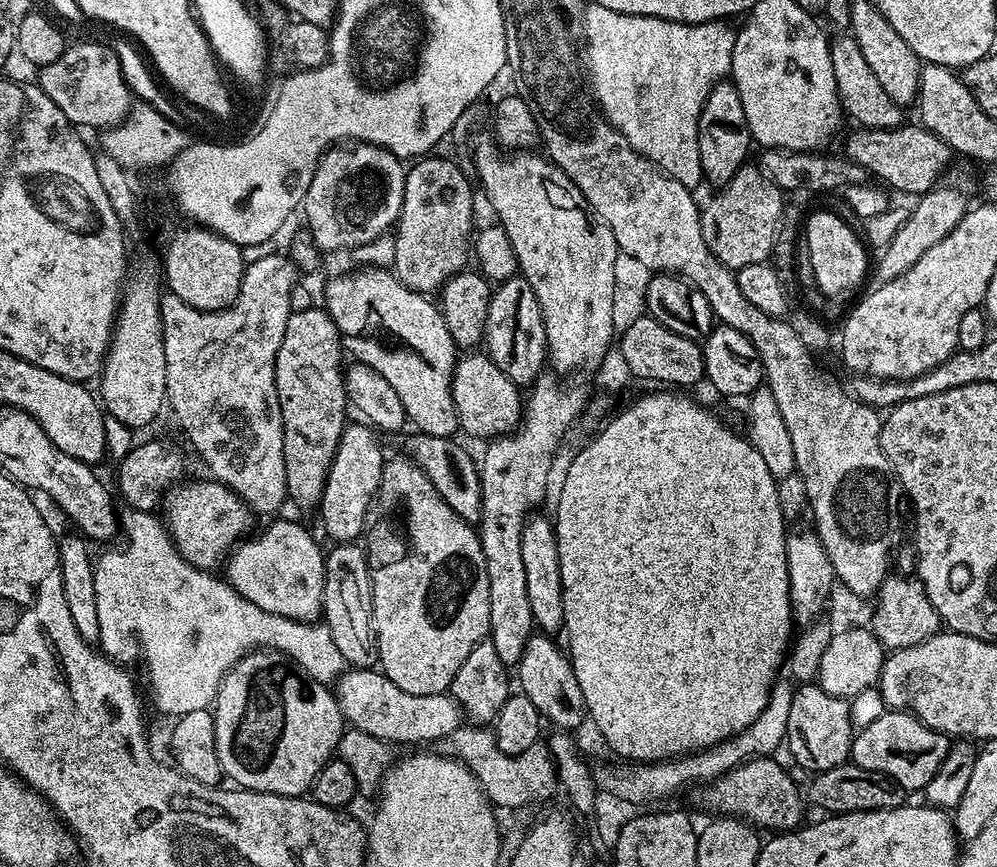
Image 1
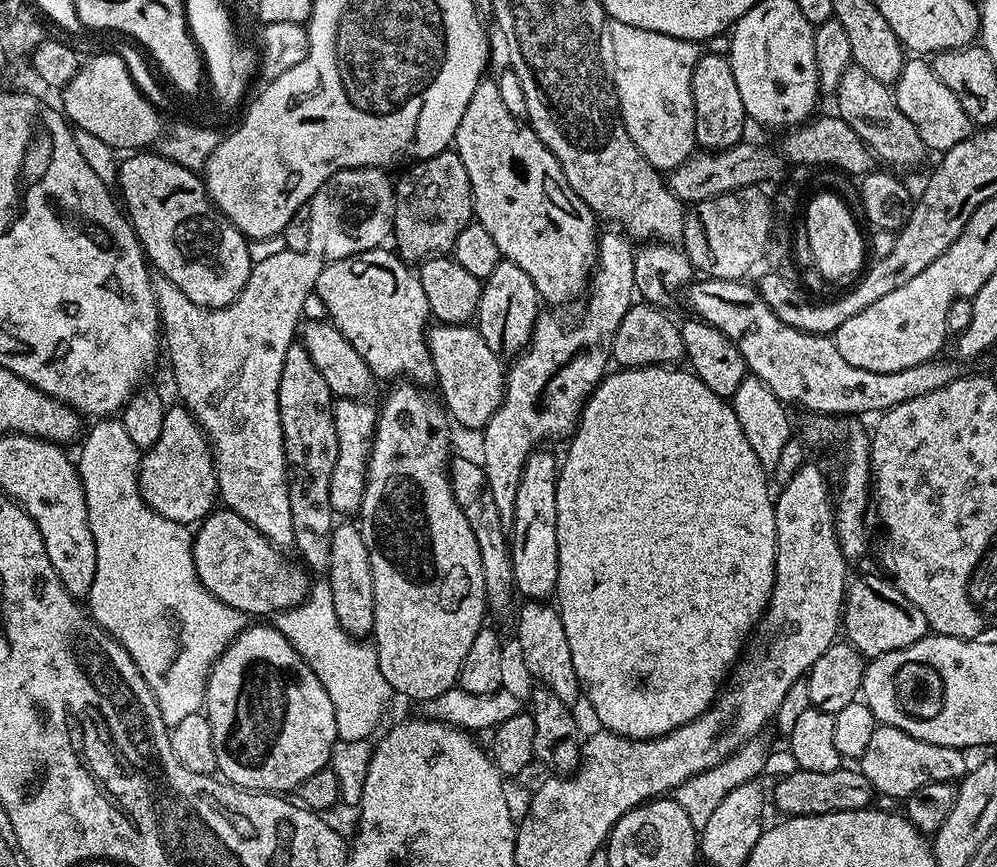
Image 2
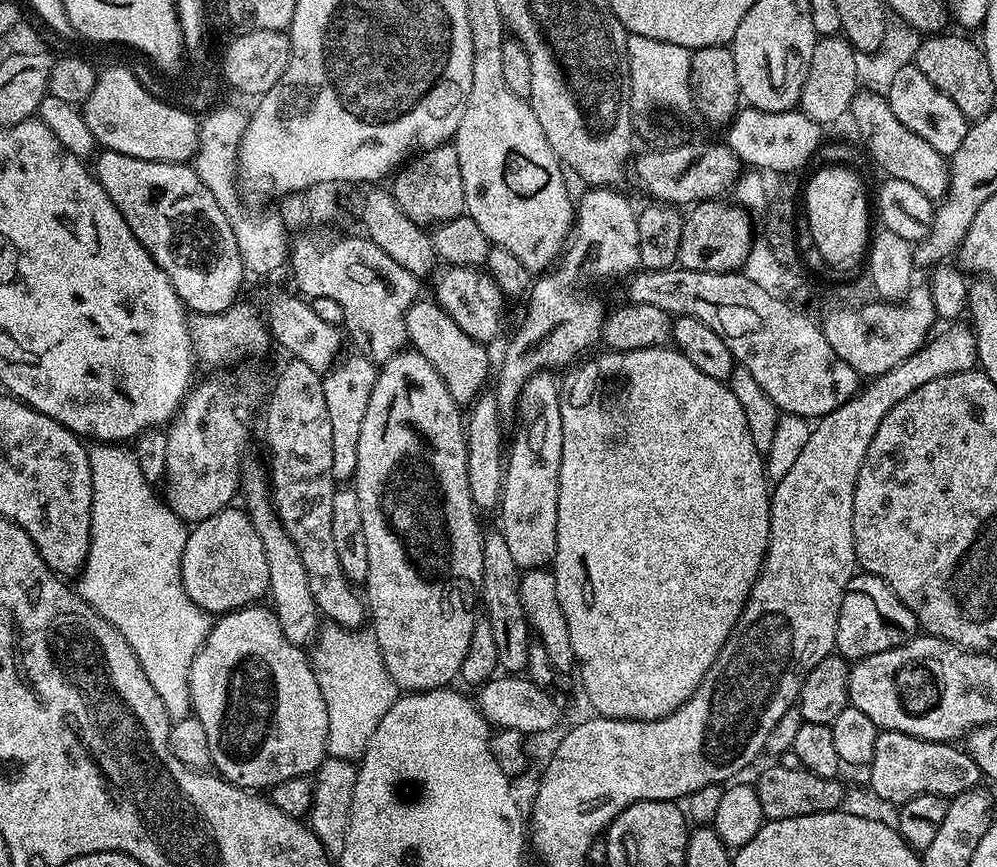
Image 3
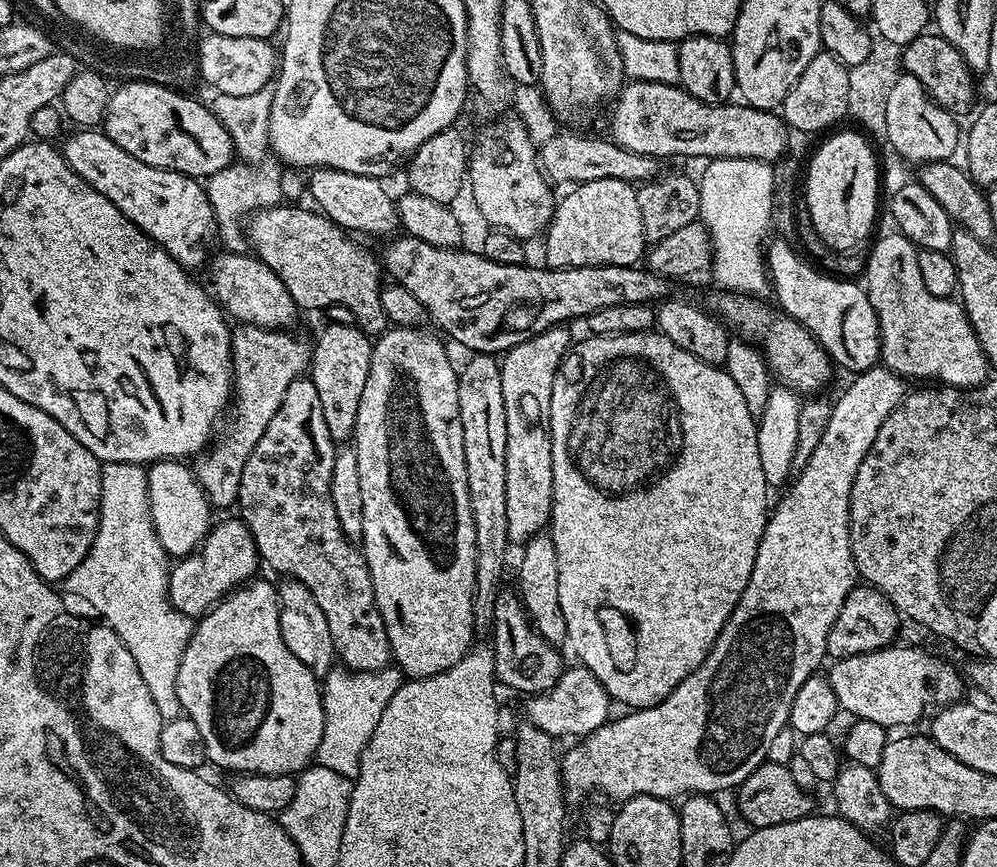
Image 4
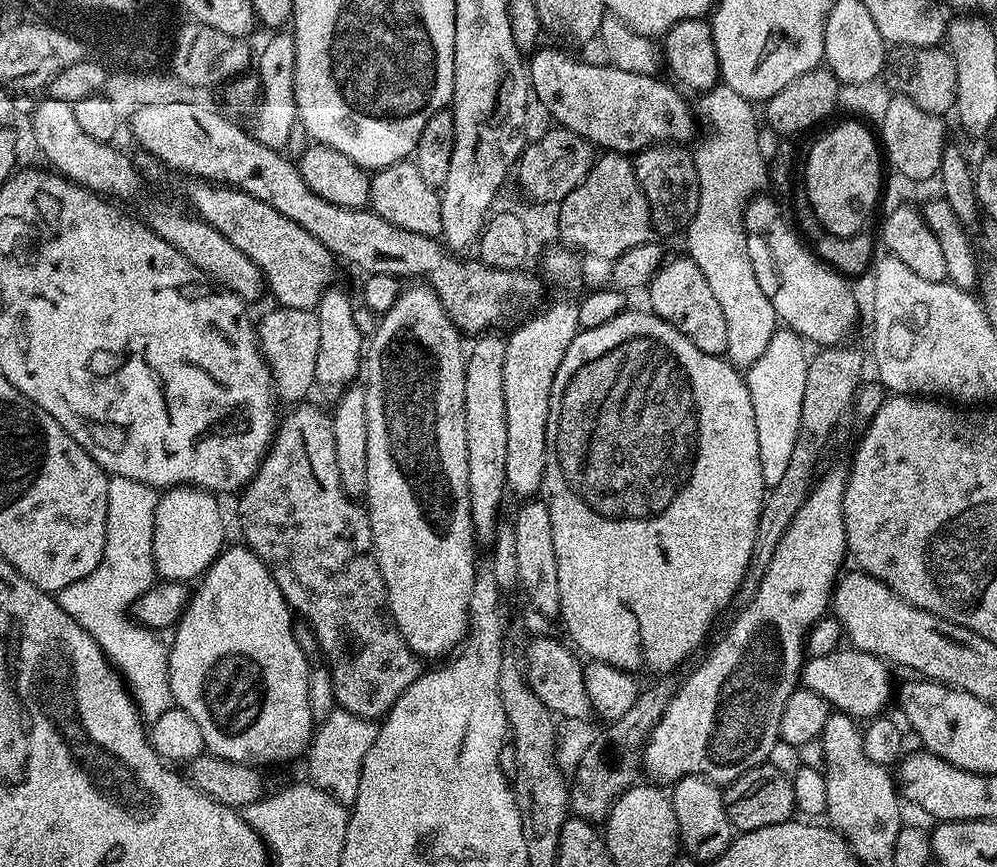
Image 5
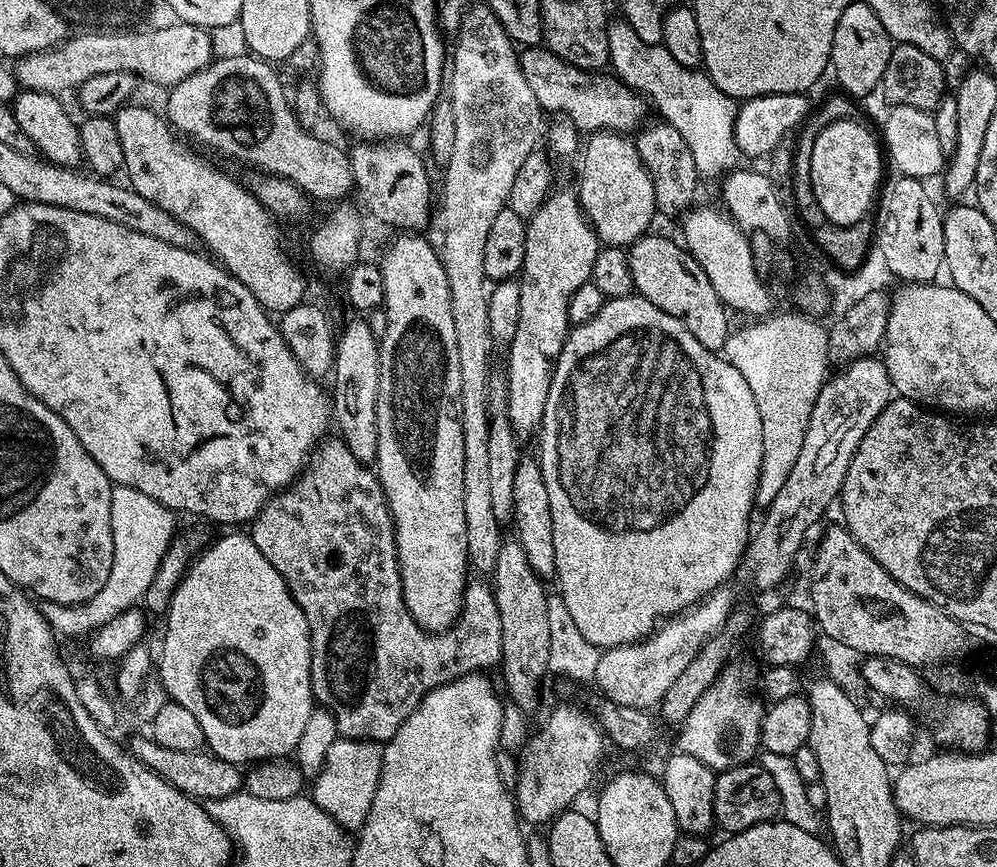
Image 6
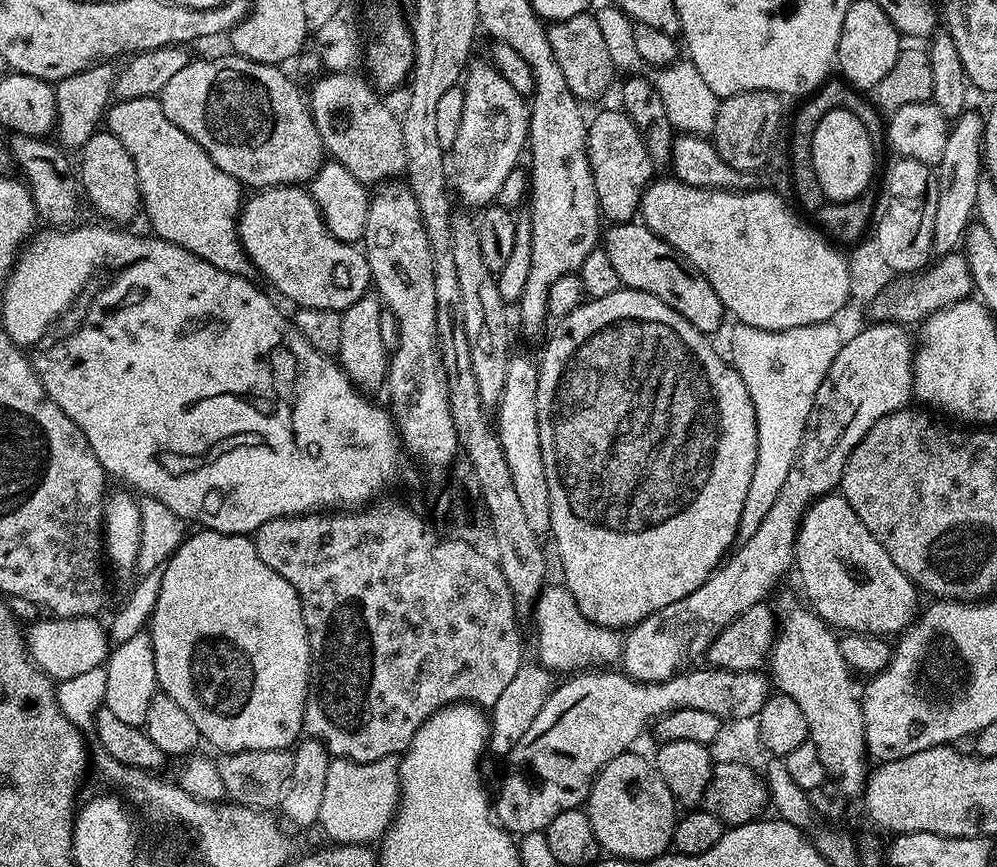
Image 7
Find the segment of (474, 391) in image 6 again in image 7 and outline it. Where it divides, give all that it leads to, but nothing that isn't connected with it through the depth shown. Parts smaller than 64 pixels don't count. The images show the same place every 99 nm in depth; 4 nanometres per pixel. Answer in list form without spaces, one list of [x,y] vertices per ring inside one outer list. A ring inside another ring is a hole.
[[[491,62],[484,64],[473,63],[467,69],[462,80],[464,101],[462,102],[462,127],[458,130],[458,138],[454,138],[454,146],[450,149],[450,168],[454,173],[454,192],[460,195],[464,204],[469,204],[475,210],[483,210],[499,197],[502,182],[521,163],[520,155],[525,155],[528,143],[528,113],[529,105],[525,97],[520,95],[506,78]]]

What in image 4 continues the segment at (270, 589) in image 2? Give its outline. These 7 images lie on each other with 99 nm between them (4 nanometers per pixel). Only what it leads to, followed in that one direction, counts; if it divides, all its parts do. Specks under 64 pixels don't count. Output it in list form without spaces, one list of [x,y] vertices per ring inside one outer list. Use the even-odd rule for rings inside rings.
[[[233,518],[233,520],[224,520],[213,523],[209,528],[204,543],[200,545],[197,551],[188,556],[181,556],[171,565],[168,573],[168,600],[182,614],[193,618],[199,618],[210,608],[215,608],[225,596],[235,592],[237,588],[249,583],[257,575],[256,567],[261,567],[262,561],[254,538],[250,530],[244,524],[243,520]]]

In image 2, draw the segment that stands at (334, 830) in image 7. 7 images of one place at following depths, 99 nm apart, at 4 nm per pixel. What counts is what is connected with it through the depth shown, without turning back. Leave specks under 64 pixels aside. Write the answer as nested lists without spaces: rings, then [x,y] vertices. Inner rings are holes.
[[[327,579],[311,585],[308,595],[295,608],[275,613],[274,626],[298,650],[298,654],[314,670],[322,690],[330,694],[334,706],[336,735],[340,740],[368,740],[380,724],[388,699],[394,696],[380,669],[378,654],[371,643],[346,634],[334,614],[333,594]]]

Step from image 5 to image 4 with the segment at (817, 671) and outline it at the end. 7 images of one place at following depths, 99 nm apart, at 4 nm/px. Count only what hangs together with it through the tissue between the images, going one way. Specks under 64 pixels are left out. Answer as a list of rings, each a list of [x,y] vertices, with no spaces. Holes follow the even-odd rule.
[[[889,646],[835,661],[828,670],[837,705],[855,719],[877,722],[885,728],[908,726],[924,712],[957,703],[966,680],[944,660],[918,648]]]

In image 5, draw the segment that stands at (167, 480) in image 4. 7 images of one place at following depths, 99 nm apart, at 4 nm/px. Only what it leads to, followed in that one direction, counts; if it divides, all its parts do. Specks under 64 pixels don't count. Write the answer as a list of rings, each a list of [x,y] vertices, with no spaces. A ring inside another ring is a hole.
[[[191,486],[169,488],[159,493],[154,510],[152,563],[161,581],[170,584],[195,581],[224,551],[224,524],[220,521],[220,504],[216,500],[219,499],[203,488]]]

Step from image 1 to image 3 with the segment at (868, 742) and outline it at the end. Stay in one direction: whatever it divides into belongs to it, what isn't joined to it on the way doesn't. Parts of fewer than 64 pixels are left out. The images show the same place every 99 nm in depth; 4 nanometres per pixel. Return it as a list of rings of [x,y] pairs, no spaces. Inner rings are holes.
[[[881,731],[874,742],[874,758],[867,769],[872,792],[880,800],[899,806],[910,798],[934,794],[951,798],[973,791],[981,783],[980,768],[963,747],[952,742],[923,740],[908,733]]]

